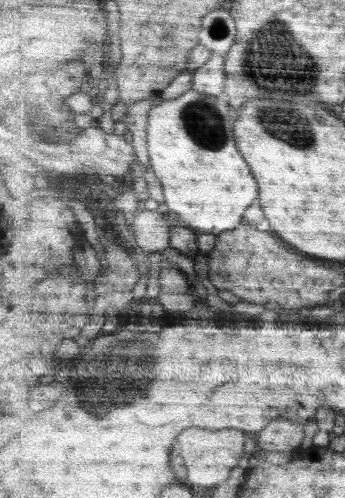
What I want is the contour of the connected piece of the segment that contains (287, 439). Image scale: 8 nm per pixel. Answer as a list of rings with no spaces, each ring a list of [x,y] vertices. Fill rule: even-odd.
[[[282,418],[274,420],[266,432],[260,434],[260,451],[284,452],[298,448],[306,438],[306,432],[298,428],[298,423]]]

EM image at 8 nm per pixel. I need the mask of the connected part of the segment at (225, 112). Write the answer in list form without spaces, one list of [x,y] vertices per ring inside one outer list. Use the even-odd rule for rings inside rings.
[[[193,87],[182,96],[163,100],[162,104],[154,106],[151,110],[148,122],[148,148],[152,166],[158,172],[157,176],[160,176],[164,186],[162,189],[167,201],[165,209],[179,224],[184,220],[184,224],[180,225],[217,236],[238,228],[244,222],[246,210],[258,200],[258,180],[236,146],[234,126],[237,126],[238,116],[238,110],[226,96],[212,96],[194,90]]]

